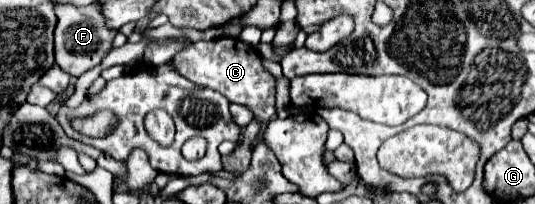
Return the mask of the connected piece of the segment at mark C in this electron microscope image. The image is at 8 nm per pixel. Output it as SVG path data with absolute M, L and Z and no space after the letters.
M220 37L212 41L196 41L190 47L178 51L170 63L188 81L214 89L232 103L248 107L254 113L254 119L262 121L262 125L266 125L276 115L276 77L264 69L260 53L242 39Z

